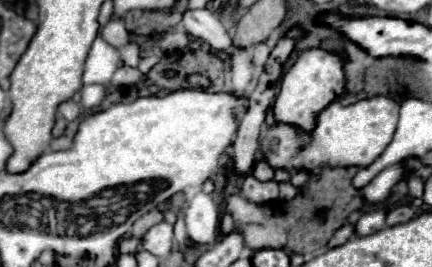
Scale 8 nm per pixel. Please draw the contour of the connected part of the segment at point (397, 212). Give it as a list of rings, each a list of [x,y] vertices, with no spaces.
[[[396,206],[388,212],[386,216],[386,224],[388,226],[394,226],[394,224],[400,224],[400,222],[408,222],[412,216],[416,214],[414,206]]]

